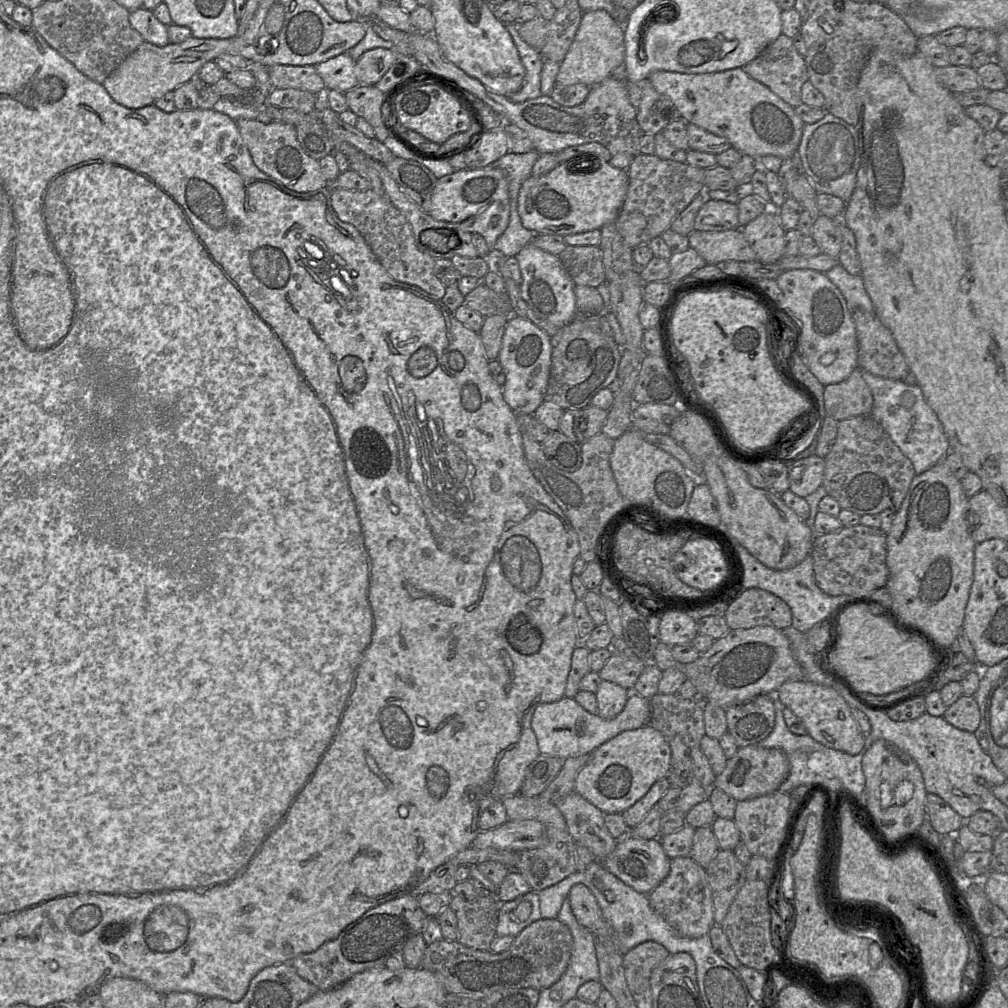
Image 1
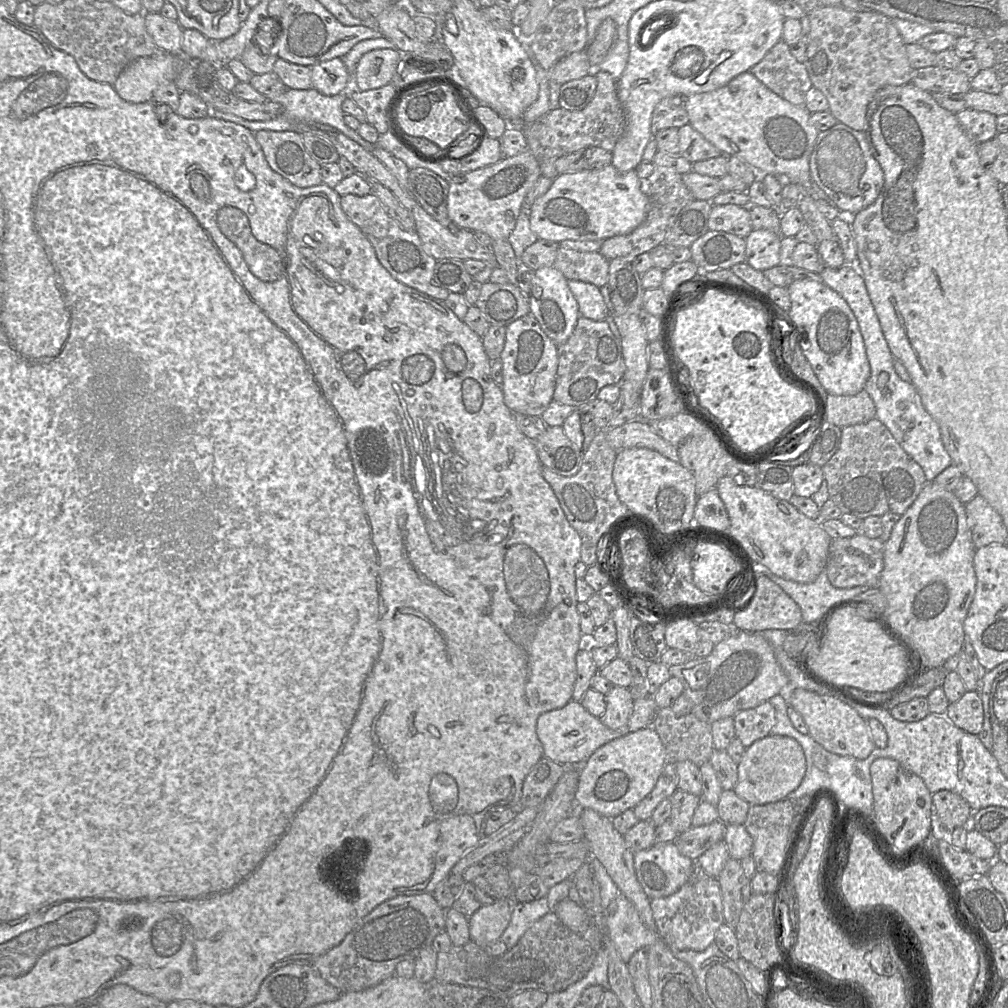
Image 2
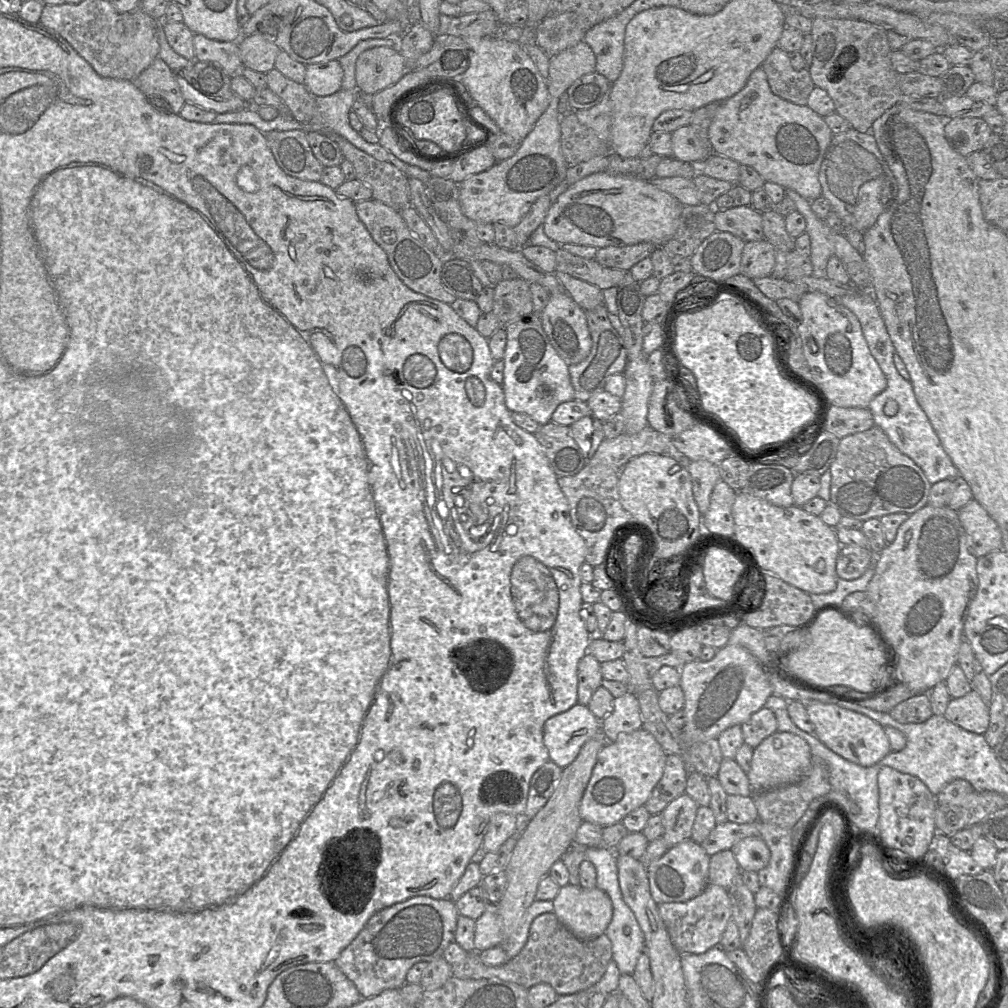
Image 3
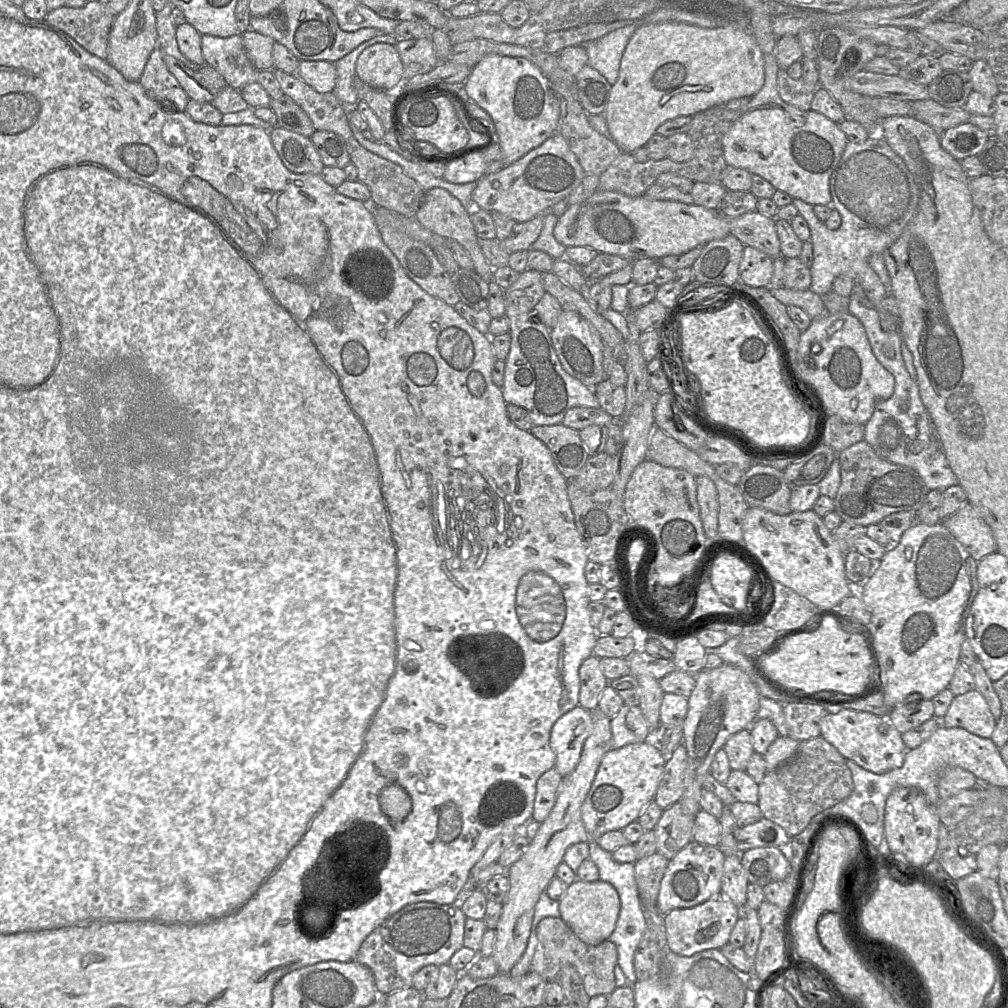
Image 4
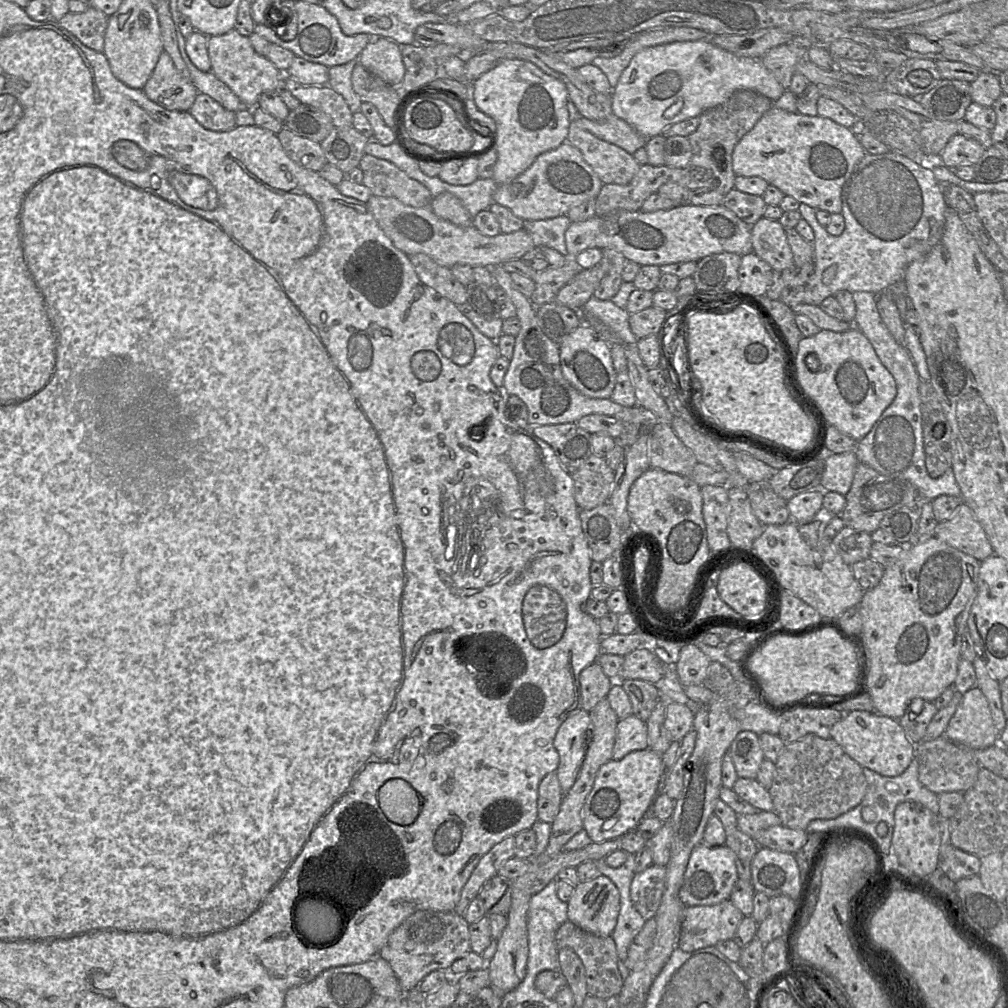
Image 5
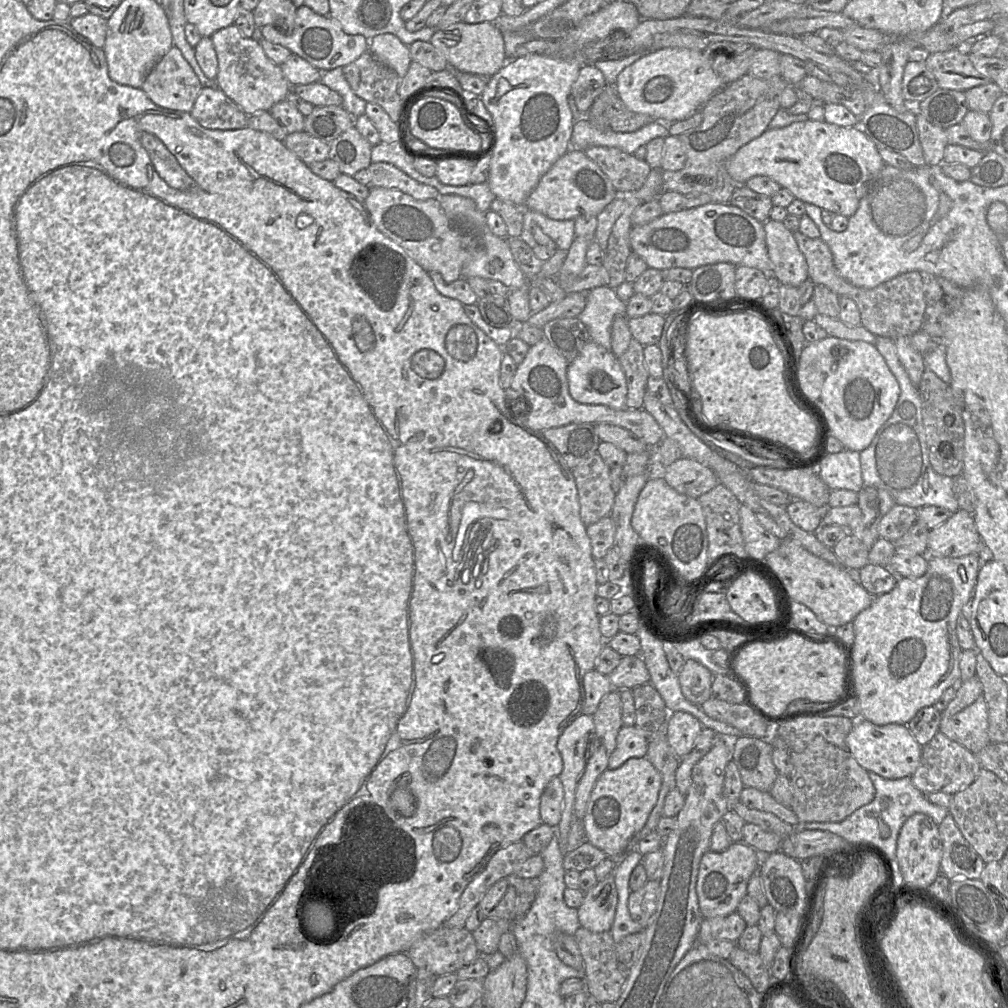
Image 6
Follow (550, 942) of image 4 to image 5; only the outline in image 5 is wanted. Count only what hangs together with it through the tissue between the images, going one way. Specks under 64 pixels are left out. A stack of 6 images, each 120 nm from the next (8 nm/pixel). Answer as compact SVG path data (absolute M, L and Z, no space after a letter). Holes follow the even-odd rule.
M566 921L557 930L555 942L557 951L562 948L570 948L581 959L585 969L588 995L606 1000L620 994L624 980L617 966L619 958L616 944L611 936L597 936L582 930L570 921Z

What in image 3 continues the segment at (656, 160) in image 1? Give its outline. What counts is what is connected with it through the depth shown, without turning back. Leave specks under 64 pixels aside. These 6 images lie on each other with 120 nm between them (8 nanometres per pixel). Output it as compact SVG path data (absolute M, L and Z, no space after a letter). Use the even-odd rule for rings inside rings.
M650 242L626 246L607 246L599 248L594 259L602 266L629 271L639 261L649 257L656 247Z

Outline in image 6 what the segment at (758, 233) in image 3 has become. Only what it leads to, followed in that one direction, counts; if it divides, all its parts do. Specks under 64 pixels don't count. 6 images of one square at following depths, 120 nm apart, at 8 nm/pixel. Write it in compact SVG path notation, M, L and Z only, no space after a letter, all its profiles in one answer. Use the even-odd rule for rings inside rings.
M771 219L765 221L763 227L773 276L781 284L799 287L808 279L808 268L793 233L782 222Z

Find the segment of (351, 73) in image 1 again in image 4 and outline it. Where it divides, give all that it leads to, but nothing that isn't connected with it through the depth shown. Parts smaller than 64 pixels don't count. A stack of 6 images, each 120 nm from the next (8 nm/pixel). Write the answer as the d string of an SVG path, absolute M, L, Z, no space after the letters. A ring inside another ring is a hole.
M300 60L296 75L319 93L334 92L337 71L330 61Z

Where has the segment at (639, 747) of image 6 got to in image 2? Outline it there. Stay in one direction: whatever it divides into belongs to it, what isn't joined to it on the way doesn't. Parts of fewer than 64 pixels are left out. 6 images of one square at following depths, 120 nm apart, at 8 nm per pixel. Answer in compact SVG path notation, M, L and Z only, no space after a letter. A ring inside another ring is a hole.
M614 686L605 695L606 709L599 720L612 730L625 727L633 712L633 702L629 688Z

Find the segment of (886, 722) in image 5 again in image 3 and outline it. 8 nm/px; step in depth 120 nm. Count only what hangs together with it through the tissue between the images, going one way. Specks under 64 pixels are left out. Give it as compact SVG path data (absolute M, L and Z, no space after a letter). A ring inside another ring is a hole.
M805 702L807 714L814 725L814 735L842 758L863 767L877 764L892 750L882 725L866 715L836 704Z

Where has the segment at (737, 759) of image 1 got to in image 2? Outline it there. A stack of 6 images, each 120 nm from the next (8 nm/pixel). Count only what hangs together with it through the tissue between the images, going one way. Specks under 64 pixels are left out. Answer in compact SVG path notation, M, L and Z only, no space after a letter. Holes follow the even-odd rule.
M768 735L746 748L738 763L738 779L733 791L750 805L764 805L786 799L802 782L806 758L801 745L789 736Z

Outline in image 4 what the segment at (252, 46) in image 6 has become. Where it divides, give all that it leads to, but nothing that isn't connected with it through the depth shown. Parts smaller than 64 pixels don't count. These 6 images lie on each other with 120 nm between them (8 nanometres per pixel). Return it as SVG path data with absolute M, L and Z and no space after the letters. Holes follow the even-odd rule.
M242 34L226 38L202 35L201 49L205 63L214 67L234 89L257 82L258 70L244 50Z

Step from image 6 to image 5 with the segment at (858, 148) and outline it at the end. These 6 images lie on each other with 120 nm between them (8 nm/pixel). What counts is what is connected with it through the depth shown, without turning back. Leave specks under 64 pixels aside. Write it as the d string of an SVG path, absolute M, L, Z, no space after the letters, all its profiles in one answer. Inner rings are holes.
M773 105L736 144L732 168L736 176L760 177L799 203L834 214L842 212L842 187L865 153L851 129L829 118L791 113Z

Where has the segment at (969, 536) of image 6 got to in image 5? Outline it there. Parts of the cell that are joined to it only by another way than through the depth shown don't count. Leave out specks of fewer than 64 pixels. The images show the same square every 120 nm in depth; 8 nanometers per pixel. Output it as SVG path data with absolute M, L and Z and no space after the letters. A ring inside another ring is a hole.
M964 502L959 504L950 518L938 522L934 535L979 561L994 554L981 523Z

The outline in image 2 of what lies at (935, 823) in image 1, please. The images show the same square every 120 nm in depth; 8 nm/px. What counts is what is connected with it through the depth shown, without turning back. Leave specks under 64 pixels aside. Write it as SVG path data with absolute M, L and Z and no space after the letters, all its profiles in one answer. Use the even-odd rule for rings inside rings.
M939 790L932 794L933 810L941 823L948 829L969 825L973 810L959 794L949 790Z

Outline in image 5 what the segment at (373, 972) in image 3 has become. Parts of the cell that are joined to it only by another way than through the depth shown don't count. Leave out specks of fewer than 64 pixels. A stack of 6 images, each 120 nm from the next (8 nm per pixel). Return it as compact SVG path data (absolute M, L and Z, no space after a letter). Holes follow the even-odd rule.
M421 909L408 916L389 936L387 943L382 947L378 956L385 959L393 969L401 989L404 993L417 988L421 980L435 970L448 971L452 963L468 952L470 946L469 924L455 911L436 911Z

